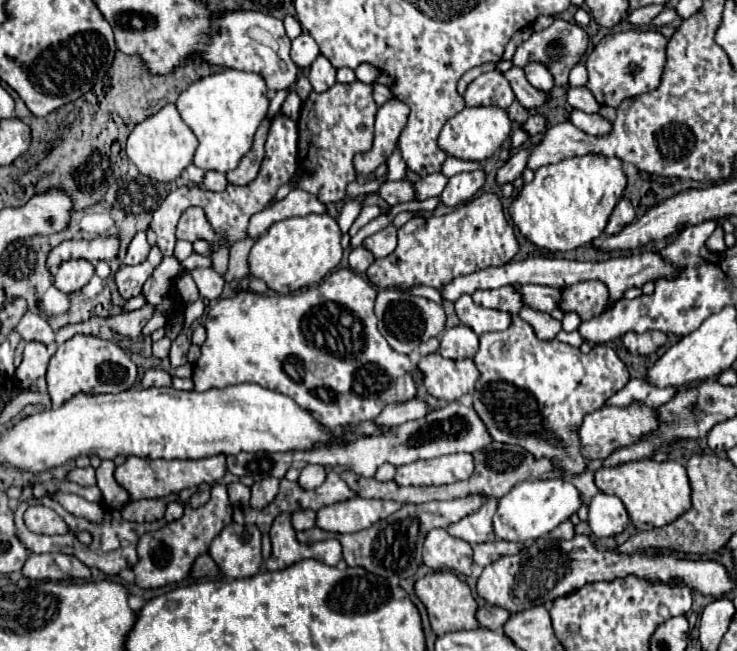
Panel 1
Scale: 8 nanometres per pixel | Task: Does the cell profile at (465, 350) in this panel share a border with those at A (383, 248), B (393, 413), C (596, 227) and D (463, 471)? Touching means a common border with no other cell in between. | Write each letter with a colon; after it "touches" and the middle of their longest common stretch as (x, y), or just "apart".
A: apart
B: apart
C: apart
D: apart

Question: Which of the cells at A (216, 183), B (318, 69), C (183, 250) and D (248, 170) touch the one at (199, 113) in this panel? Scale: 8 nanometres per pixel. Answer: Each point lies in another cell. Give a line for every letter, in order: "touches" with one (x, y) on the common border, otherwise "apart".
A: touches (217, 171)
B: apart
C: apart
D: touches (250, 147)

